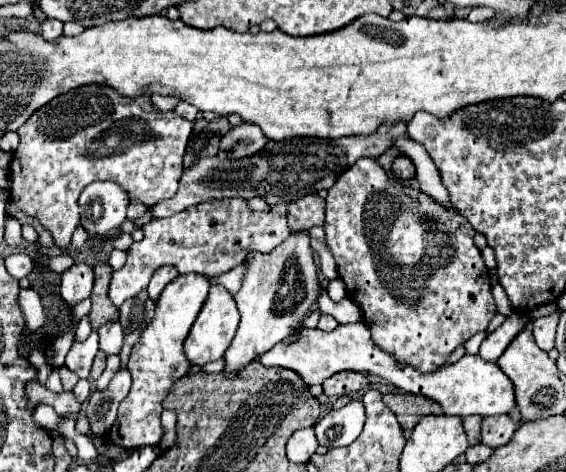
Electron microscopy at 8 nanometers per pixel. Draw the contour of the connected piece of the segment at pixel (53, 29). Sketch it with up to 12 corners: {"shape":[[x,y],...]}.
{"shape":[[44,20],[42,32],[46,40],[62,36],[60,20]]}

